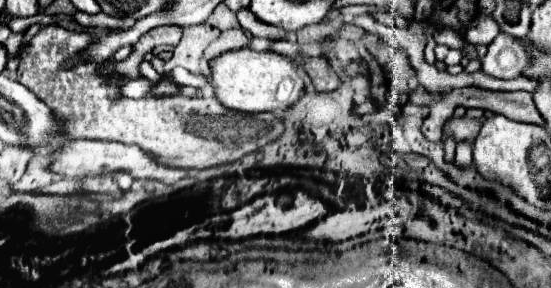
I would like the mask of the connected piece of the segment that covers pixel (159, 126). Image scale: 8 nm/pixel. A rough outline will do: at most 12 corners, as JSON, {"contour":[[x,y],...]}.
{"contour":[[42,26],[20,84],[70,138],[136,144],[172,168],[232,164],[284,134],[216,98],[126,100],[86,32]]}

